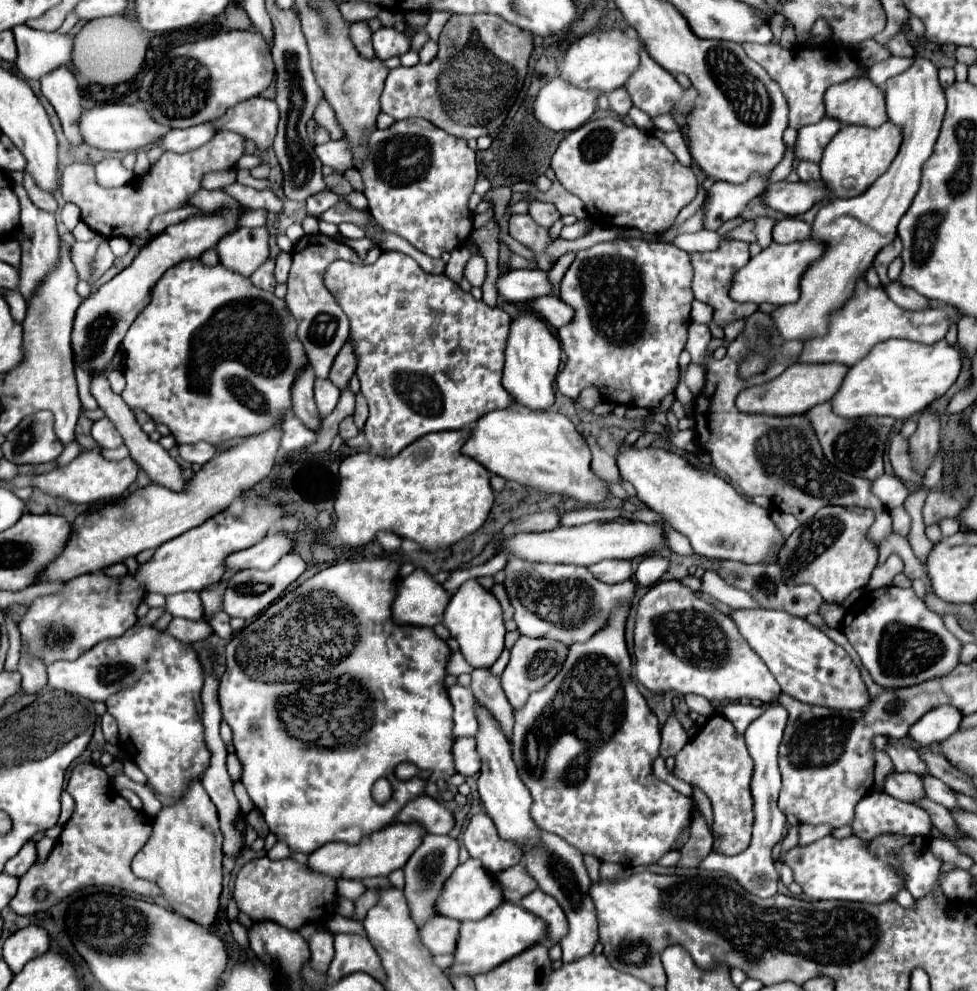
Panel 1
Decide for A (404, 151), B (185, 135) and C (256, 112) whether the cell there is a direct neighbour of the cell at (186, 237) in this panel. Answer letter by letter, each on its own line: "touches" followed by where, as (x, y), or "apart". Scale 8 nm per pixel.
A: apart
B: apart
C: apart

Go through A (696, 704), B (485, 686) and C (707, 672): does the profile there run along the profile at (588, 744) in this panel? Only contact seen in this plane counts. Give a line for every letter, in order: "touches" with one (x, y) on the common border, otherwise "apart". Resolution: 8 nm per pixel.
A: apart
B: touches (513, 725)
C: touches (633, 674)

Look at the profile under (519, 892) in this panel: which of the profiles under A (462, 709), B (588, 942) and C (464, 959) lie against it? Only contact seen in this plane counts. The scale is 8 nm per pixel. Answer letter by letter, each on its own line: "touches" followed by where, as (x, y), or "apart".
A: apart
B: touches (529, 874)
C: touches (510, 902)

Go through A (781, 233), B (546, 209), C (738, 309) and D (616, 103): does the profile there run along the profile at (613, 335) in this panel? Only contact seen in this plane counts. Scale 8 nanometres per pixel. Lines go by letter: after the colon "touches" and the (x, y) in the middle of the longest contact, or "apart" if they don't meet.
A: apart
B: apart
C: touches (692, 276)
D: apart

